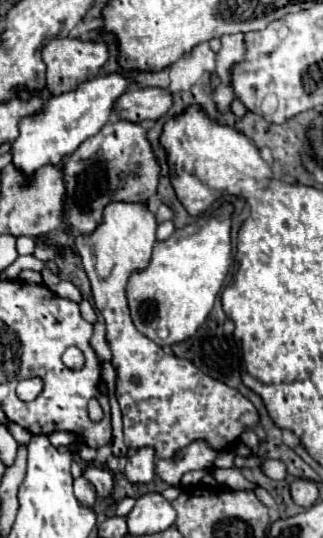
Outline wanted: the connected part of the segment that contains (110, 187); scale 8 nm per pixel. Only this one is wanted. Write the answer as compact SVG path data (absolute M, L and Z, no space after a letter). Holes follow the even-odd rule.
M123 119L109 121L97 135L85 139L77 151L65 159L61 171L65 181L63 211L67 211L67 233L73 237L91 235L103 223L107 203L119 199L147 203L149 197L155 195L159 179L159 163L151 151L147 129ZM121 189L127 191L127 197L117 199Z

